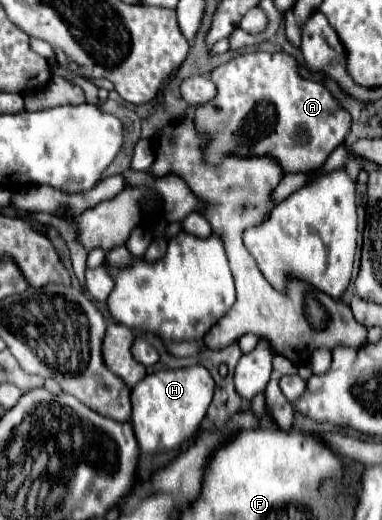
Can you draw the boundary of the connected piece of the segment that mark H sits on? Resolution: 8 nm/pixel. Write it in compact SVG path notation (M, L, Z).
M202 365L184 369L162 369L146 375L132 389L132 427L140 449L144 453L178 449L182 441L190 439L198 431L198 425L206 415L212 395L214 379Z

